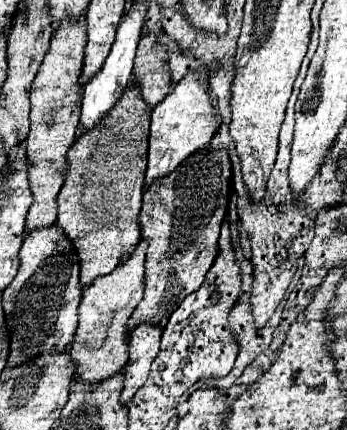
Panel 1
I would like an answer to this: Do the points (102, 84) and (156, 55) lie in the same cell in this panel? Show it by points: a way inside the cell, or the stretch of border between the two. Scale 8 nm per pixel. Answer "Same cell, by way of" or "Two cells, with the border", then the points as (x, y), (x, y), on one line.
Two cells, with the border (132, 82), (133, 61), (135, 58), (135, 53), (139, 41), (141, 40), (141, 37), (143, 35)

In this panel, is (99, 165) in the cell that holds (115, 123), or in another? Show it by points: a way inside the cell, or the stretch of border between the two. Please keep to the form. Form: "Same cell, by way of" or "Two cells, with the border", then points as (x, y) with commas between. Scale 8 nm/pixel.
Same cell, by way of (104, 149)

